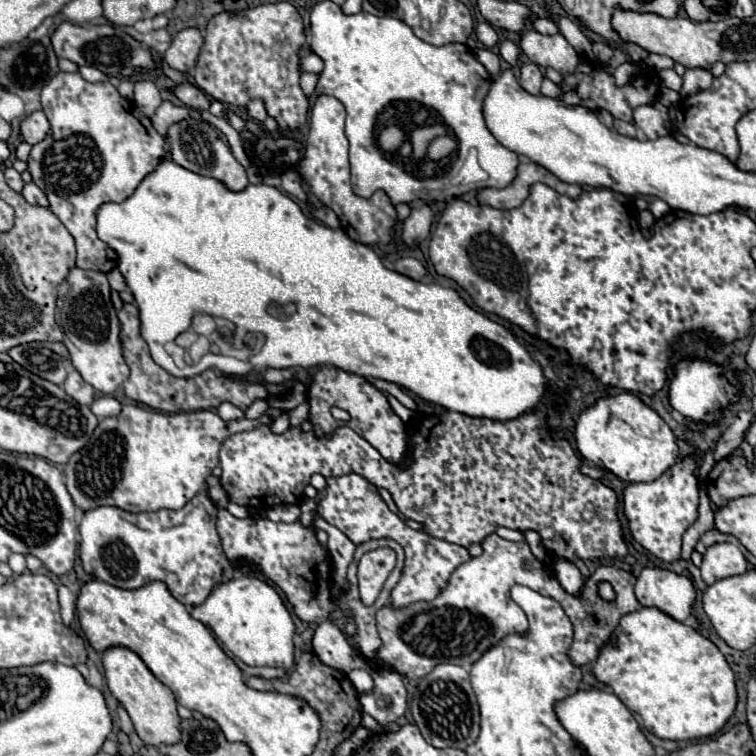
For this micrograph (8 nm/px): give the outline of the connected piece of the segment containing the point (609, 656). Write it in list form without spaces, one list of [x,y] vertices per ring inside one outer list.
[[[642,607],[640,611],[628,613],[620,619],[616,635],[596,659],[594,675],[598,681],[612,687],[620,701],[632,713],[638,713],[646,729],[660,739],[684,741],[714,735],[732,717],[738,701],[734,673],[720,649],[694,627],[672,619],[656,607]]]

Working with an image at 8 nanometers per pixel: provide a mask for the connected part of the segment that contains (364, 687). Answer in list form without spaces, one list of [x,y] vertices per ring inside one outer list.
[[[352,671],[352,673],[348,673],[348,677],[360,695],[370,693],[374,689],[374,681],[370,679],[370,675],[366,671]]]

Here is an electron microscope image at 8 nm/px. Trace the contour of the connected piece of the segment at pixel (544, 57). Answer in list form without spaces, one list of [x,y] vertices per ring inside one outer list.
[[[524,29],[520,33],[520,47],[526,57],[542,69],[552,67],[562,75],[570,75],[578,65],[578,53],[560,33],[542,35],[534,29]]]

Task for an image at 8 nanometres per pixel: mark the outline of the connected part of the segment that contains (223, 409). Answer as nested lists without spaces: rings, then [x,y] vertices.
[[[222,403],[218,407],[218,415],[224,419],[224,421],[232,421],[232,419],[242,419],[244,417],[244,411],[234,407],[232,403]]]

